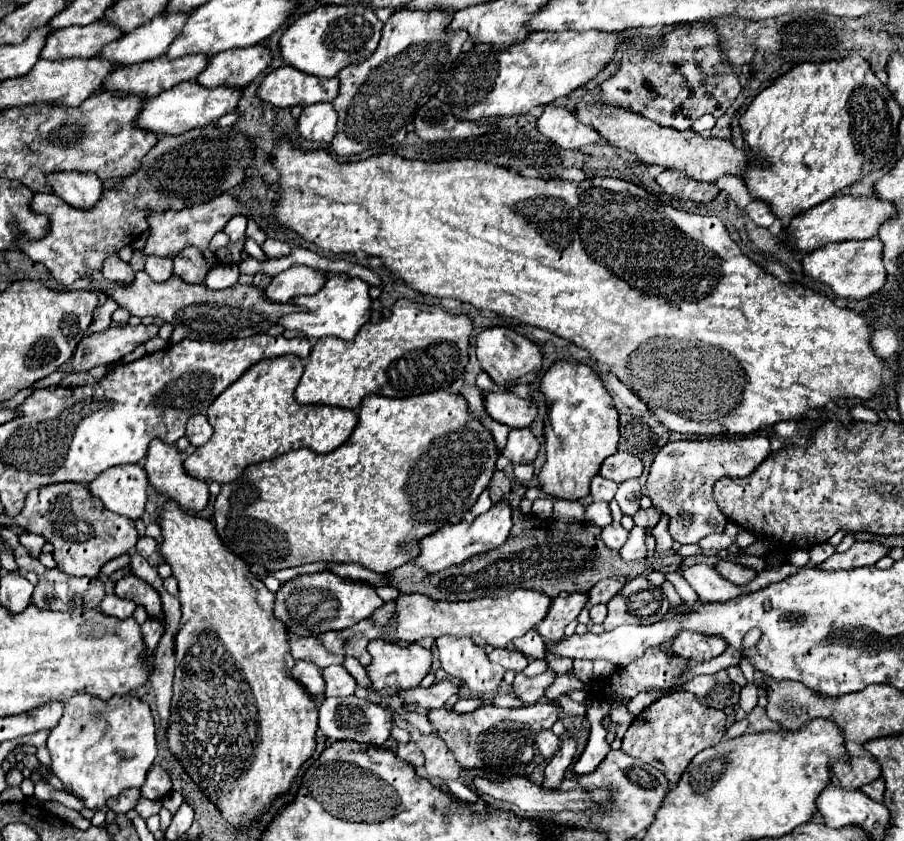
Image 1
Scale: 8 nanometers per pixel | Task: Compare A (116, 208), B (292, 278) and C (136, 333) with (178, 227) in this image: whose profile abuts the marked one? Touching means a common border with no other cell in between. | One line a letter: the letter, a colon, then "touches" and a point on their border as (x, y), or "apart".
A: touches (185, 207)
B: apart
C: apart

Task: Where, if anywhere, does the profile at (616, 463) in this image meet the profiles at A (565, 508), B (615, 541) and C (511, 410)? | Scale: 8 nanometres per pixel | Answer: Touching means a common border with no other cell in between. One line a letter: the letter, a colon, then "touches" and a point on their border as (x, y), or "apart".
A: apart
B: apart
C: apart

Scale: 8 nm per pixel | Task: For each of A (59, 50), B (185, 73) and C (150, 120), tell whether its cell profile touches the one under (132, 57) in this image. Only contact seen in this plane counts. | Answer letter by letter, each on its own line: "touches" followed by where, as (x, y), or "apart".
A: touches (109, 43)
B: touches (143, 61)
C: apart

